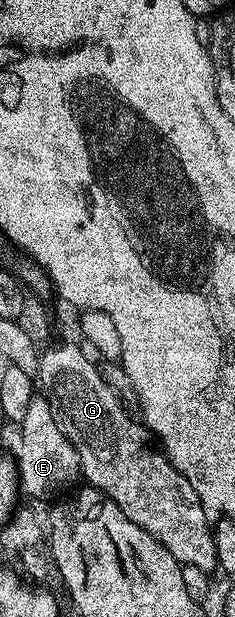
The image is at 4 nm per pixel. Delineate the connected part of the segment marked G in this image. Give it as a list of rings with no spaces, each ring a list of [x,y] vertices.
[[[78,342],[59,343],[40,354],[37,387],[54,408],[63,435],[77,451],[82,478],[90,486],[104,491],[118,505],[121,513],[133,521],[133,525],[141,525],[145,533],[161,541],[161,545],[173,553],[180,565],[197,565],[197,569],[214,572],[217,560],[213,523],[201,505],[193,485],[189,485],[186,477],[172,465],[150,429],[123,408],[123,403],[119,400],[122,398],[101,379],[96,364],[85,361],[85,353],[81,353]]]

